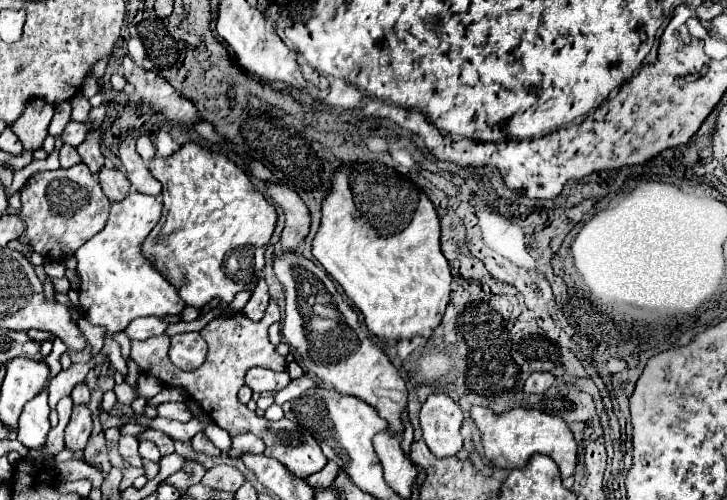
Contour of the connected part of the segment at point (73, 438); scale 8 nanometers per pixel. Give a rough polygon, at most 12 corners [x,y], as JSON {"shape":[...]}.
{"shape":[[85,404],[73,406],[65,430],[65,444],[83,450],[91,434],[91,412]]}

